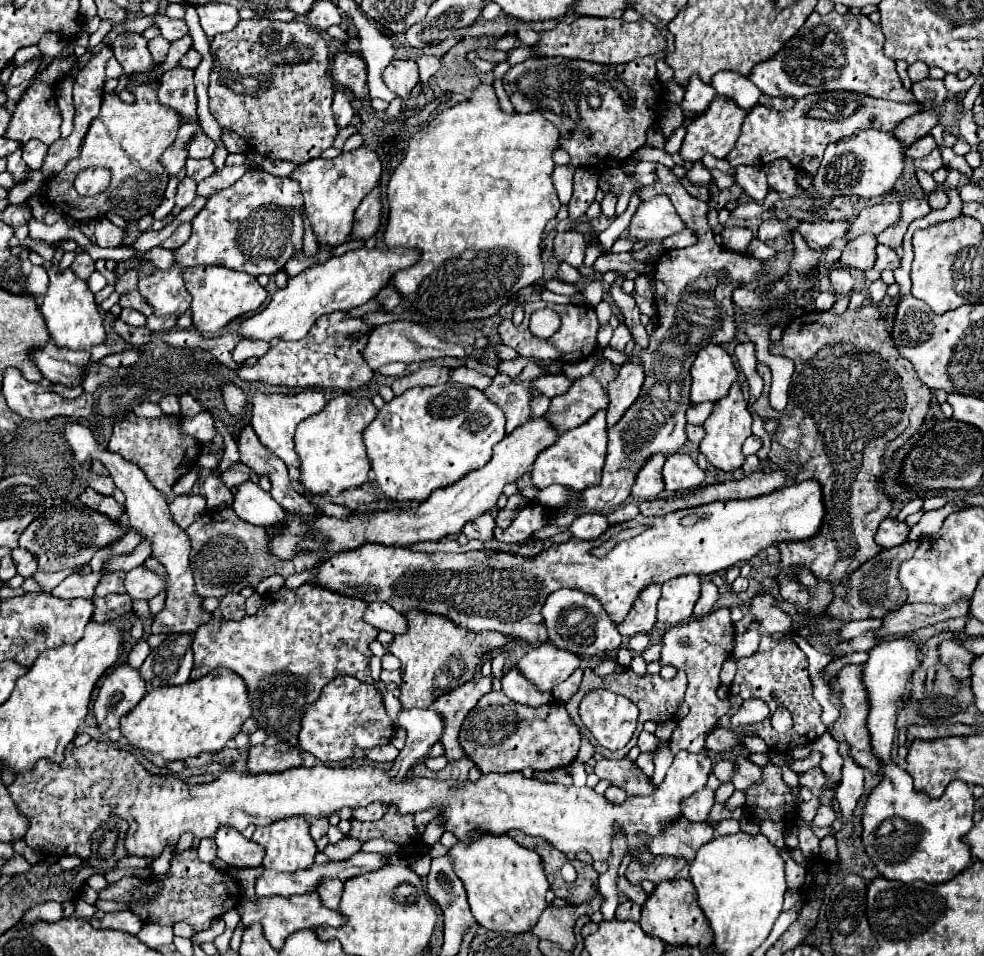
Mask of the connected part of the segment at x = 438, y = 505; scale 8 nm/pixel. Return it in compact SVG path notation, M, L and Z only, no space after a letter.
M546 417L530 419L524 425L516 427L496 445L494 455L486 467L468 473L464 479L460 479L456 485L450 485L448 489L436 489L436 493L432 493L432 497L428 497L428 501L420 503L418 507L408 507L402 511L350 513L350 517L346 519L336 519L320 513L320 517L316 517L312 525L304 525L300 517L286 511L286 517L280 525L266 529L270 537L268 551L276 553L276 557L282 559L292 559L296 557L296 553L302 551L320 551L322 559L326 561L332 555L358 549L364 543L380 543L386 547L410 547L420 541L438 541L450 533L460 533L462 525L472 521L472 517L480 517L482 513L490 511L496 505L502 487L518 481L534 465L536 457L556 441L558 433Z

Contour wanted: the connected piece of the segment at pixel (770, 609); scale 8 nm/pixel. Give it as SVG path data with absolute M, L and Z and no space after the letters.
M756 595L752 599L752 605L750 605L750 613L744 615L742 619L734 623L736 634L742 634L748 629L748 625L758 619L762 629L770 635L776 635L776 633L788 633L790 627L792 627L792 619L782 613L782 609L778 607L778 603L774 601L772 595Z

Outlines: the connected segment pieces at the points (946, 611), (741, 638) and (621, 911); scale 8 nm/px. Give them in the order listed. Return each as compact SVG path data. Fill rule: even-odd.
M956 601L956 605L948 605L948 607L906 603L884 617L884 625L880 631L876 631L876 635L886 637L890 633L900 633L900 631L908 633L940 621L948 621L952 617L964 617L966 613L968 613L968 601Z
M750 629L748 633L744 635L738 635L734 639L734 657L736 659L742 659L742 657L750 657L752 653L758 651L758 645L760 645L760 633L756 629Z
M624 901L616 909L616 919L618 921L640 921L640 911L642 911L640 905L632 901Z

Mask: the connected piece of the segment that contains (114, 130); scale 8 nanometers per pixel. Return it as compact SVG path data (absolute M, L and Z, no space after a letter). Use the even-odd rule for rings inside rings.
M158 83L152 85L128 85L134 95L134 103L122 103L118 95L103 95L100 113L86 133L80 157L72 159L54 179L46 185L46 199L52 207L60 209L62 215L72 217L76 221L96 219L106 215L108 211L116 211L126 221L138 221L140 217L156 211L162 203L168 173L160 165L160 155L172 145L176 133L182 125L182 117L166 105L158 101ZM104 165L112 171L112 183L108 191L96 197L82 197L74 189L74 177L78 171L88 167Z

